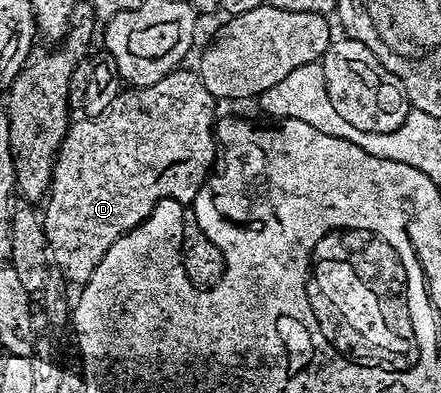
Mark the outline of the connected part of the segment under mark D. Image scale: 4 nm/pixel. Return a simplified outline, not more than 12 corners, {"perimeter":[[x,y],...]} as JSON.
{"perimeter":[[182,66],[75,119],[44,204],[71,285],[197,201],[215,98]]}

